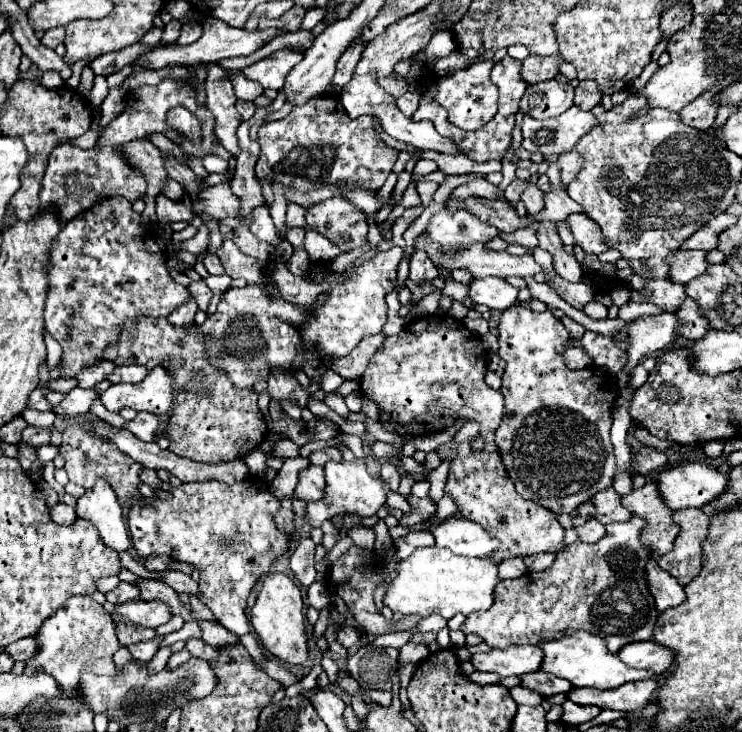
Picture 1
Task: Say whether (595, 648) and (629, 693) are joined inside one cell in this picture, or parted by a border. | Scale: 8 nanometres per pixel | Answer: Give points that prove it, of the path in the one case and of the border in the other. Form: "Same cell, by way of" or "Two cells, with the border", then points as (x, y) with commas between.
Two cells, with the border (573, 687), (590, 687), (611, 690), (614, 688), (619, 688), (620, 686), (627, 684), (628, 682), (645, 680), (648, 678), (658, 679)

